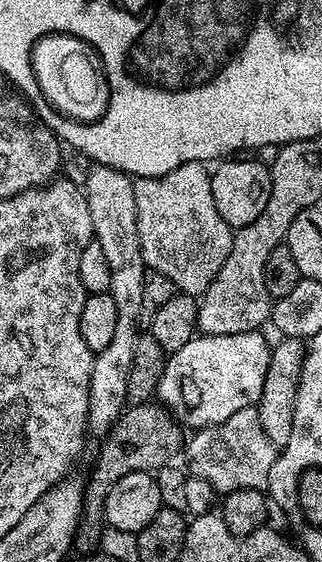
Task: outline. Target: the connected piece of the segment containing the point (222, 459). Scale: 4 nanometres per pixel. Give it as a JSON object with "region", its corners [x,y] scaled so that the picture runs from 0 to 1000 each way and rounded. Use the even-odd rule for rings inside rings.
{"region":[[[792,722],[755,726],[683,754],[612,763],[581,779],[584,827],[593,847],[640,854],[668,875],[699,877],[739,870],[817,870],[835,856],[839,831],[863,804],[814,763]]]}

